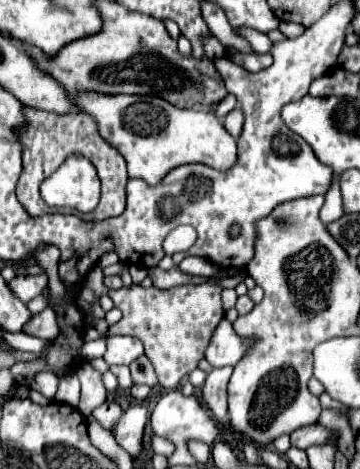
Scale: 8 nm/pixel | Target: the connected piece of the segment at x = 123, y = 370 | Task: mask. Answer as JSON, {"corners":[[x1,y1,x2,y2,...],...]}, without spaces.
{"corners":[[114,365,111,366,110,371,117,377,119,388,121,390,127,390,132,387,132,378,130,369,125,365]]}

